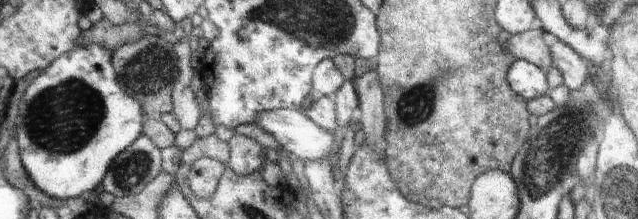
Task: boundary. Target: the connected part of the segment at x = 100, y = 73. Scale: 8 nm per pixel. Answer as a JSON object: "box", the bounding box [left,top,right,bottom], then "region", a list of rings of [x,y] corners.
{"box":[16,44,146,199],"region":[[[97,44],[76,46],[56,57],[24,91],[16,117],[19,157],[36,187],[50,197],[74,199],[84,191],[94,191],[102,183],[116,157],[143,135],[146,118],[140,101],[119,86],[115,67],[112,66],[112,52]]]}

